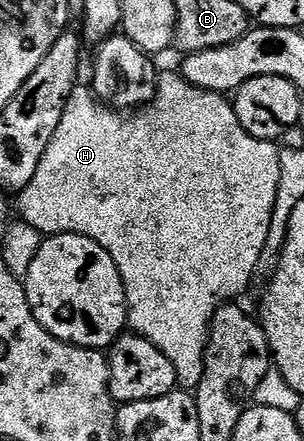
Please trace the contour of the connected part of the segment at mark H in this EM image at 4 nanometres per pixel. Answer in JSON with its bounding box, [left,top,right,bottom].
[18,72,280,391]

